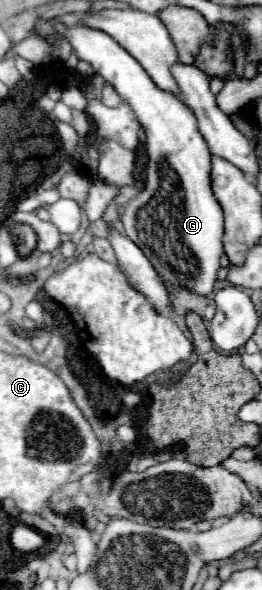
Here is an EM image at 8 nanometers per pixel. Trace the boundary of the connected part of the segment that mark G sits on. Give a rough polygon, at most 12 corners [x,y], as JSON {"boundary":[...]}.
{"boundary":[[107,33],[61,37],[131,105],[147,183],[121,213],[165,283],[213,293],[223,209],[195,115]]}

